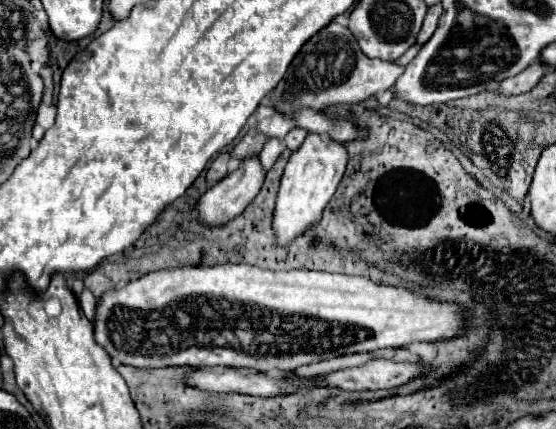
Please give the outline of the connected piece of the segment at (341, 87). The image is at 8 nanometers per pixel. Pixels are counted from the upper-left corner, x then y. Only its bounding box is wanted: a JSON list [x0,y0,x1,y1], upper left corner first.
[271,20,403,116]

